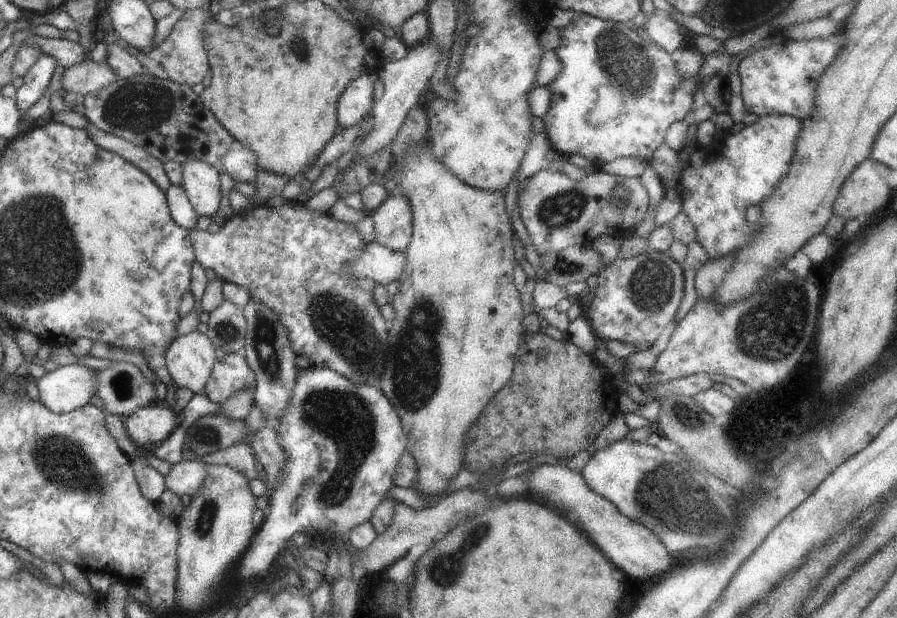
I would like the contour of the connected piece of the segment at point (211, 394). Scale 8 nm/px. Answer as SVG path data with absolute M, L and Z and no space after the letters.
M231 352L213 363L209 378L200 394L211 402L221 404L233 392L239 390L253 392L253 372L247 368L242 352Z

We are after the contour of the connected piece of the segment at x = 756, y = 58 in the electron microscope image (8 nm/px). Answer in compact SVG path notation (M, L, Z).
M839 34L799 40L781 37L781 42L771 42L741 58L736 71L742 104L747 113L757 117L775 114L809 118L811 106L815 106L815 82L843 50L843 40Z

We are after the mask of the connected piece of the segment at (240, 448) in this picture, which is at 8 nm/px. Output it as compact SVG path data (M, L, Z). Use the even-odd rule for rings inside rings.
M236 443L224 450L217 450L211 454L203 454L203 456L195 456L193 452L189 452L185 446L182 447L182 459L199 460L205 464L225 464L233 470L241 472L247 480L258 479L255 470L254 455L250 450L250 446L245 443Z

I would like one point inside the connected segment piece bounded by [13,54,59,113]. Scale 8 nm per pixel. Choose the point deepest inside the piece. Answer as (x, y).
(38, 76)

